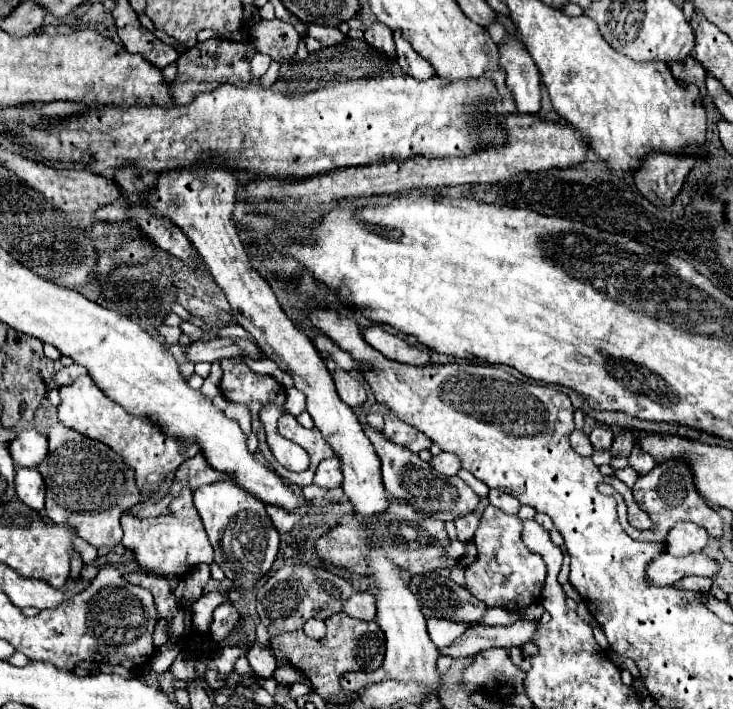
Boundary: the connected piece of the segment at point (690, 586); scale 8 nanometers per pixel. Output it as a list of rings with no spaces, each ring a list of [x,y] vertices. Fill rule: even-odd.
[[[684,577],[680,579],[680,583],[674,583],[676,589],[682,591],[710,591],[712,589],[712,581],[708,577]]]

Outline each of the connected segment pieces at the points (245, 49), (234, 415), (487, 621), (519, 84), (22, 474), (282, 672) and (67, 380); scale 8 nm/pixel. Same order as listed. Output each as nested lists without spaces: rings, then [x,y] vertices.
[[[210,37],[208,41],[188,49],[188,53],[182,53],[178,57],[178,75],[188,77],[188,103],[192,103],[196,95],[204,91],[214,91],[218,85],[224,85],[224,83],[230,83],[236,87],[246,87],[248,83],[252,83],[254,77],[250,71],[250,61],[254,55],[256,55],[256,47],[252,39],[238,43],[222,37]]]
[[[228,403],[224,415],[230,417],[230,419],[234,419],[234,421],[238,421],[238,423],[240,423],[240,429],[244,429],[244,435],[246,435],[246,437],[252,433],[252,429],[250,429],[250,411],[248,411],[246,405]]]
[[[488,609],[488,613],[484,615],[482,625],[512,625],[520,619],[520,615],[504,615],[504,609]]]
[[[510,35],[510,41],[500,45],[500,65],[506,69],[506,85],[514,95],[514,101],[518,105],[518,113],[522,115],[538,115],[540,111],[540,73],[528,51],[514,35]]]
[[[18,469],[16,473],[16,495],[18,499],[32,507],[34,511],[44,511],[44,479],[38,473],[38,469]]]
[[[280,667],[274,673],[274,679],[280,681],[280,683],[286,683],[286,685],[292,685],[292,683],[298,683],[298,681],[306,681],[306,675],[296,673],[294,667]]]
[[[70,365],[70,367],[60,367],[58,371],[56,371],[56,375],[54,375],[54,383],[58,385],[58,387],[64,387],[64,385],[72,385],[74,381],[76,381],[76,377],[80,377],[80,375],[86,375],[88,371],[86,371],[86,367],[82,367],[82,365]]]

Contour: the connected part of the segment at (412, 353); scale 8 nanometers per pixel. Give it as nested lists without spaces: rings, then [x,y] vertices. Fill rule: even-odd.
[[[372,325],[364,331],[364,339],[378,349],[380,353],[384,353],[388,359],[394,359],[398,363],[406,363],[406,365],[426,365],[430,361],[430,355],[418,347],[408,345],[406,341],[402,341],[400,337],[380,329],[378,325]]]

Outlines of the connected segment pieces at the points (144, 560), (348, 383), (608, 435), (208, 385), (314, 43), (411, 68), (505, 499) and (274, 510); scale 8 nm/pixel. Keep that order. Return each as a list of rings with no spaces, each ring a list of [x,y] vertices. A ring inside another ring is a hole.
[[[184,487],[178,499],[170,503],[170,513],[162,517],[150,517],[150,519],[136,519],[128,513],[122,515],[122,529],[124,547],[132,549],[136,553],[136,561],[140,563],[140,569],[166,575],[170,579],[184,577],[200,563],[212,561],[212,547],[206,537],[206,531],[202,527],[200,515],[192,503],[192,491]]]
[[[328,361],[328,371],[332,373],[332,379],[336,383],[336,391],[338,391],[340,399],[350,407],[362,407],[366,401],[364,385],[358,379],[354,379],[348,371],[334,365],[332,361]]]
[[[598,423],[596,427],[594,427],[594,431],[590,433],[590,443],[592,443],[592,447],[598,451],[598,449],[610,449],[610,445],[612,445],[612,441],[614,441],[614,437],[612,437],[612,431],[608,431],[606,427],[602,427],[602,423]]]
[[[215,361],[211,365],[211,373],[204,380],[201,387],[202,394],[209,400],[213,400],[218,394],[221,393],[220,381],[222,378],[222,369],[219,361]]]
[[[308,25],[308,35],[304,37],[304,43],[310,53],[338,45],[342,41],[344,35],[336,27],[324,27],[324,25]]]
[[[394,31],[394,41],[396,41],[398,65],[400,65],[402,73],[412,75],[414,79],[430,79],[432,75],[436,75],[434,67],[412,49],[412,45],[402,37],[400,31]]]
[[[490,489],[488,499],[490,499],[490,503],[494,507],[497,507],[508,515],[516,515],[521,507],[521,503],[516,498],[504,491],[500,491],[500,489]]]
[[[266,505],[266,511],[280,533],[288,533],[290,529],[294,529],[294,525],[300,525],[300,515],[296,515],[296,511],[280,511],[280,507],[272,505]]]

